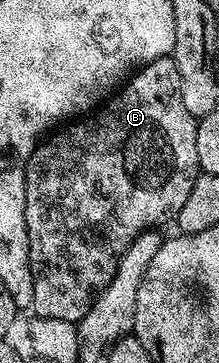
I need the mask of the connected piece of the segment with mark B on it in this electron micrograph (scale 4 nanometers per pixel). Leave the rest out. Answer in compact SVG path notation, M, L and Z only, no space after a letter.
M175 58L155 59L147 63L145 67L139 68L99 110L81 118L79 122L72 121L67 125L61 126L59 130L49 134L37 146L34 154L28 156L23 172L24 180L26 181L28 256L30 257L30 269L34 277L34 301L30 311L35 318L45 319L46 317L52 317L57 321L70 321L71 323L79 324L80 319L86 317L86 313L90 313L94 301L104 292L106 285L110 285L110 281L118 269L120 255L126 253L129 245L143 231L159 228L161 226L159 223L163 219L171 220L179 213L182 209L182 204L186 201L186 197L190 197L190 189L194 189L194 181L197 175L201 174L200 162L198 161L198 137L196 136L197 122L197 116L192 115L190 109L186 109L186 101L182 101L182 81L180 80Z

